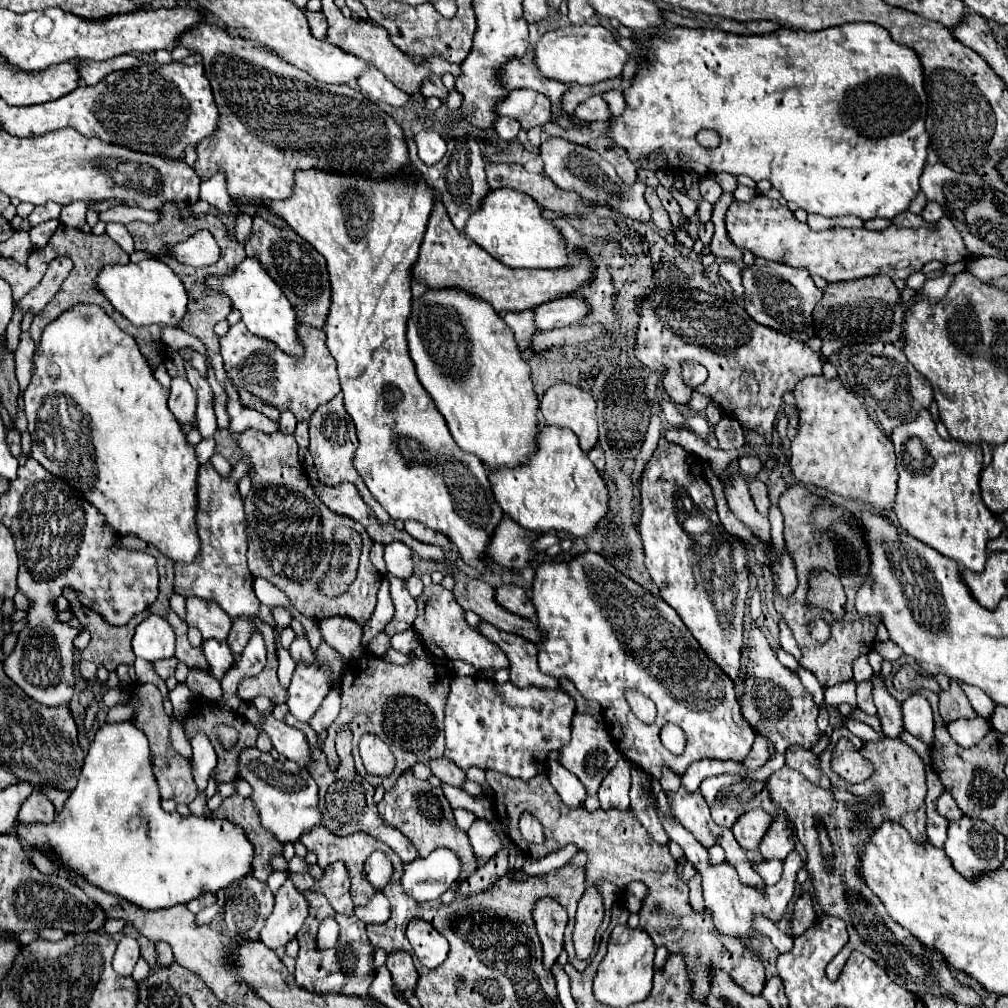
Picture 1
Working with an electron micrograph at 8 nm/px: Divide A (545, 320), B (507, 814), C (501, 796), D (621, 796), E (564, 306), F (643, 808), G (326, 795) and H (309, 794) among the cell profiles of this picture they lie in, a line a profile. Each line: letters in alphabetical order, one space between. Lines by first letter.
A E
B C
D
F
G
H

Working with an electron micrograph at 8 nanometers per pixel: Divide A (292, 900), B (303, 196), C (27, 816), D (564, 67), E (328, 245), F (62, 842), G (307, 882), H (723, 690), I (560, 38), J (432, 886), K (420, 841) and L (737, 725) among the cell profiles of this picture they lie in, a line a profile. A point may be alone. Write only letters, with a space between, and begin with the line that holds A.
A
B E
C
D I
F
G
H L
J
K

